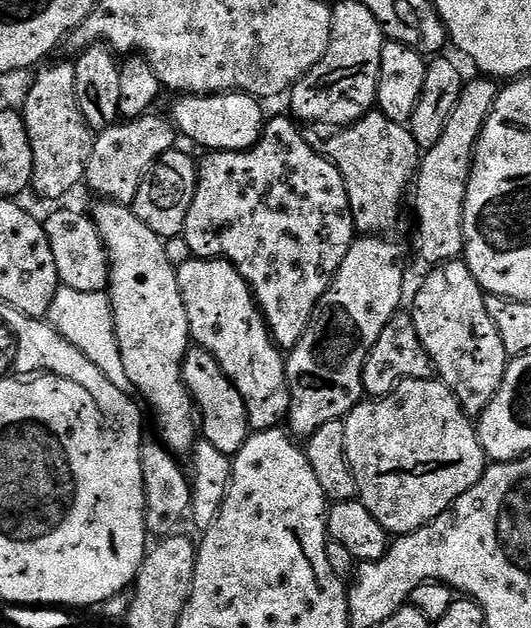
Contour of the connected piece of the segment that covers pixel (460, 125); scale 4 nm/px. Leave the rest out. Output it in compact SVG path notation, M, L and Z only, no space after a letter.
M485 75L475 78L475 81L467 80L463 84L460 103L456 103L456 111L452 111L452 116L444 127L444 135L440 135L438 142L420 157L416 174L418 194L414 197L414 209L418 212L418 253L430 267L443 265L446 261L457 261L466 251L462 224L474 148L478 146L484 123L500 92L497 80Z

